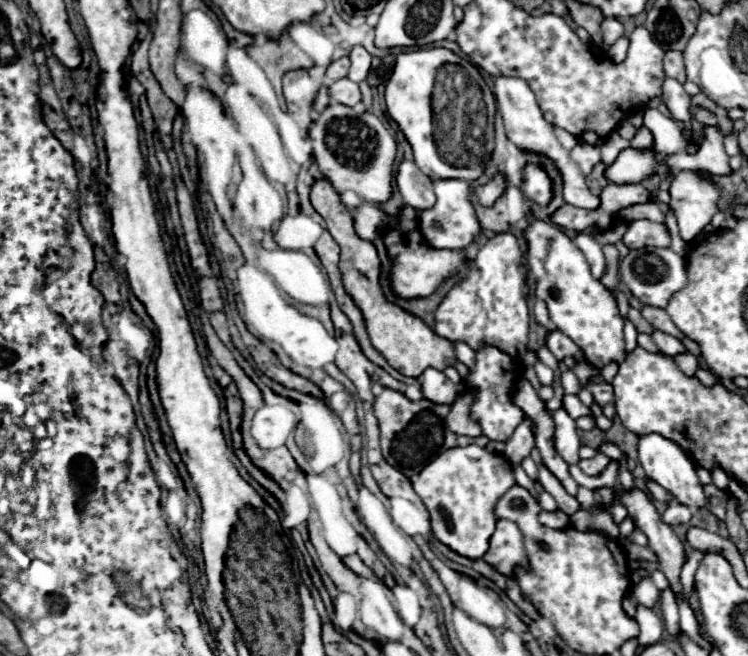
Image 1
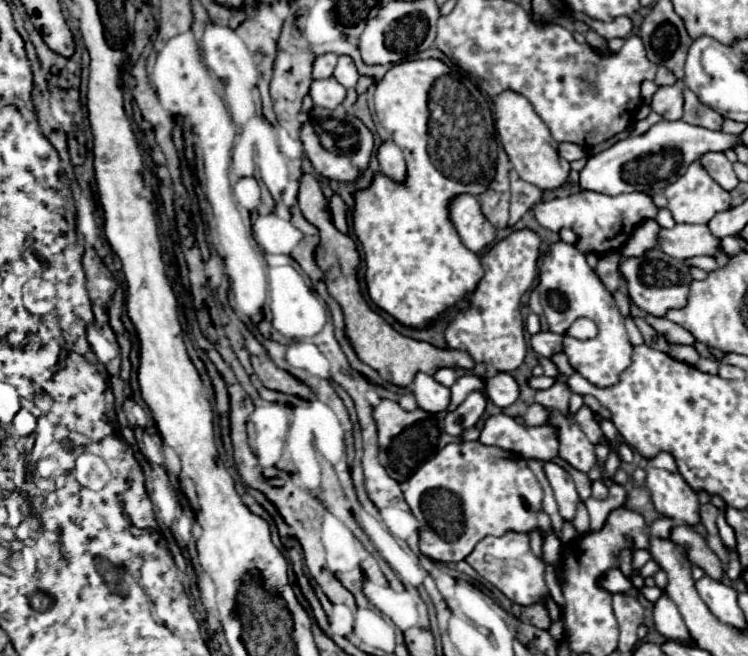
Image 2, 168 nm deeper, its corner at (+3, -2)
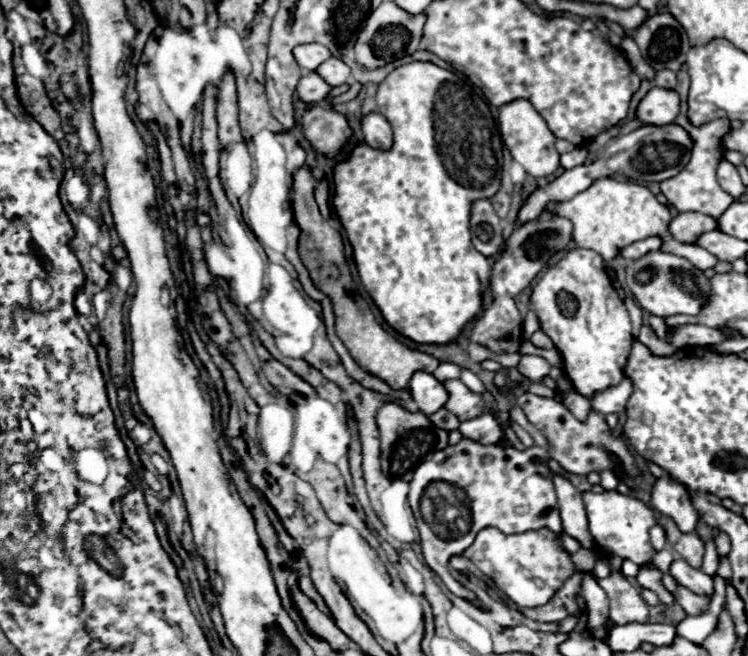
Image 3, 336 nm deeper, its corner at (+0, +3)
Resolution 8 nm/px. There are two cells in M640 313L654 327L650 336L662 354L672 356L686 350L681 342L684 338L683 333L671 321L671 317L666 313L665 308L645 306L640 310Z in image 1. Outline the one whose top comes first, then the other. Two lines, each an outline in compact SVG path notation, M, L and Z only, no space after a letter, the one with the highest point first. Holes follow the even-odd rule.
M645 306L640 310L640 313L654 327L654 330L663 331L663 333L680 340L684 338L683 333L671 321L671 317L666 313L665 308Z
M653 330L652 333L650 333L650 336L655 345L662 351L662 354L672 356L683 353L683 351L686 350L680 339L672 337L667 333L663 333L663 331Z

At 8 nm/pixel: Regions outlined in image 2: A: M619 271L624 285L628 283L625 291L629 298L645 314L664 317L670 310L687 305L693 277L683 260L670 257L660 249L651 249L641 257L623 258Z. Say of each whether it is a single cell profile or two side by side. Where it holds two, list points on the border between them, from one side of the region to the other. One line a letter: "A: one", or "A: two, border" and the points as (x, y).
A: one

